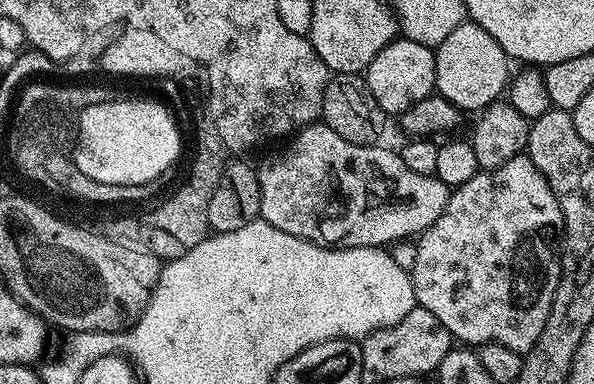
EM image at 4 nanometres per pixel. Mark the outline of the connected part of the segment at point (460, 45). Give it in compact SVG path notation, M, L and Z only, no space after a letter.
M464 20L435 52L435 88L439 95L449 100L458 110L478 112L496 101L506 91L509 81L509 59L501 44L475 22Z

